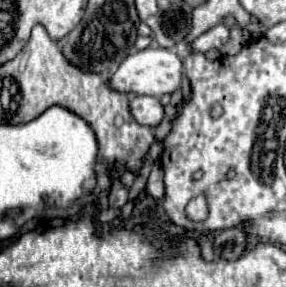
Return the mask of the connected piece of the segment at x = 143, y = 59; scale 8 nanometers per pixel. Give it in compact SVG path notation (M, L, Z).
M144 48L138 50L130 56L126 56L126 60L122 60L122 64L118 66L118 70L110 76L110 88L116 92L124 92L124 94L148 94L148 96L162 96L162 94L172 94L180 82L182 82L182 62L180 58L168 50L168 48Z

